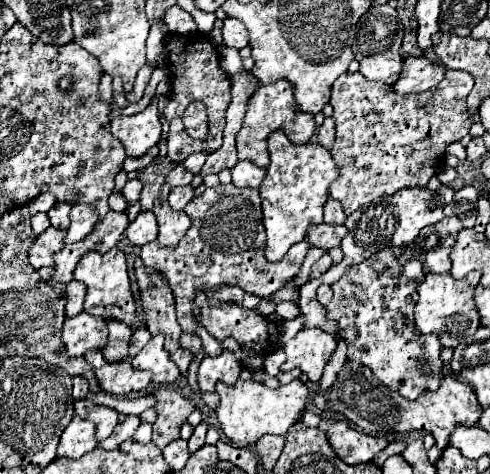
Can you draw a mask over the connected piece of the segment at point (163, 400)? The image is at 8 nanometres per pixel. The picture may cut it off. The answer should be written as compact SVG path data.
M155 391L155 411L157 421L153 423L153 443L157 449L163 449L167 443L179 439L179 429L185 423L185 419L195 411L193 403L189 403L185 397L181 397L177 391Z

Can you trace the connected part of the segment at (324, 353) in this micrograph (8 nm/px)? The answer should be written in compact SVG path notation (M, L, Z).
M315 327L315 329L301 329L285 347L287 361L281 365L281 371L291 371L299 367L309 381L319 381L323 373L323 365L331 357L337 341L331 333Z

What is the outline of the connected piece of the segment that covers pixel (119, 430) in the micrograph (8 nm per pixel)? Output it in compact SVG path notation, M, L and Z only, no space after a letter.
M129 415L123 423L119 423L119 425L115 427L115 431L113 431L107 439L99 441L97 447L101 447L101 449L119 447L125 439L131 439L131 437L133 437L133 433L135 433L137 427L139 427L139 415Z

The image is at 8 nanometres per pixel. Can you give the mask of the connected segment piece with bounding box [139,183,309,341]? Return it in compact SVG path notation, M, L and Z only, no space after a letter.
M219 183L195 197L185 207L185 213L191 219L191 227L177 245L157 247L153 241L141 247L139 257L147 267L157 269L167 277L175 295L177 321L181 329L185 333L199 335L201 341L207 331L197 323L197 319L193 319L193 299L197 293L219 285L235 285L251 295L271 297L285 285L285 281L297 275L309 251L309 243L301 241L295 243L281 261L269 263L265 259L265 229L261 223L259 189L239 189L233 183Z

